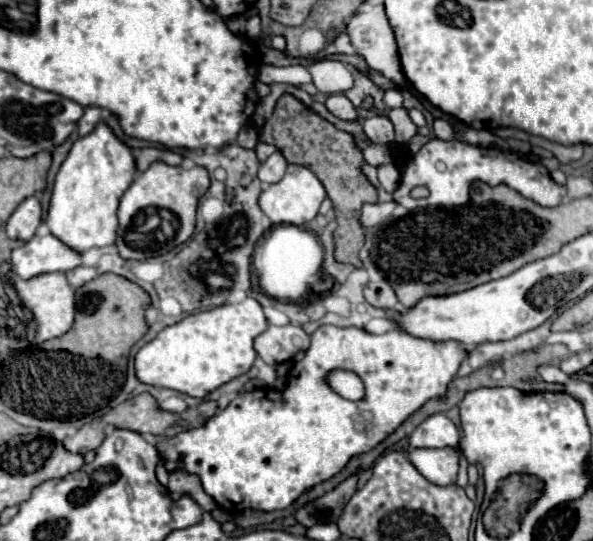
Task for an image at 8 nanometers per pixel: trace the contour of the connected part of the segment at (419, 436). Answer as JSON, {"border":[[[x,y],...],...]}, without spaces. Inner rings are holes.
{"border":[[[436,413],[424,419],[410,437],[410,447],[416,449],[434,449],[434,447],[458,447],[460,431],[456,425],[444,415]]]}

